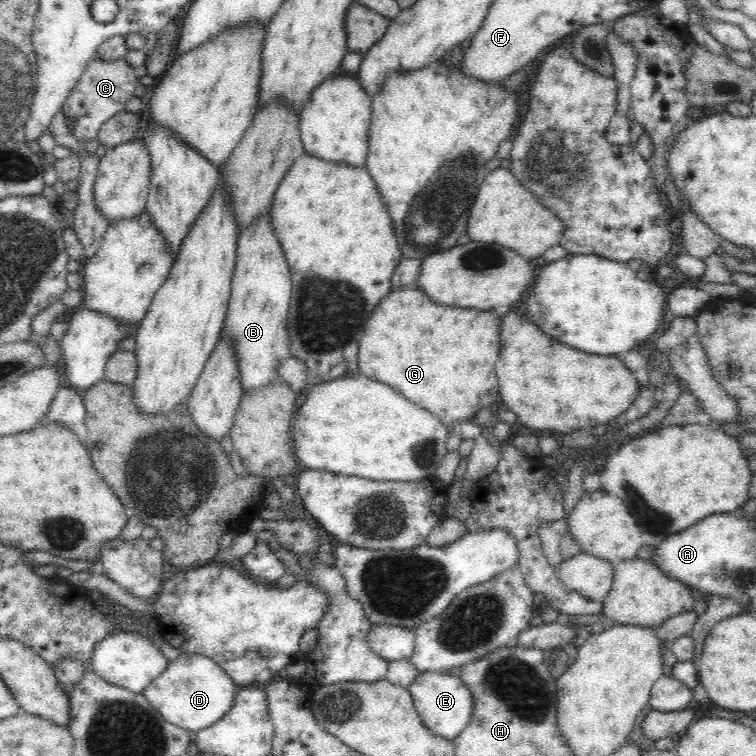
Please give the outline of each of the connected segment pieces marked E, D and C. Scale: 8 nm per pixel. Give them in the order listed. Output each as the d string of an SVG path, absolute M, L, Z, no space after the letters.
M457 671L444 674L424 672L418 674L414 682L407 687L418 717L432 735L453 741L470 722L474 702L470 690L462 683Z
M181 653L174 662L169 662L160 677L154 678L140 694L164 720L195 734L212 726L231 710L236 686L237 684L234 684L224 670L210 658Z
M97 54L91 58L61 108L61 111L68 118L70 116L77 118L76 126L71 131L80 144L84 146L89 140L98 140L100 127L109 118L124 111L126 102L134 97L134 88L136 88L137 81L138 78L134 73L134 68L128 65L125 59L102 61Z

